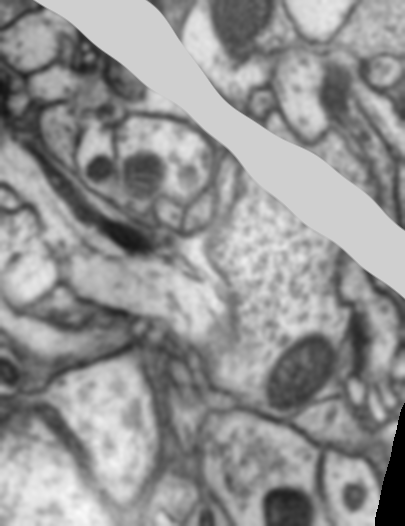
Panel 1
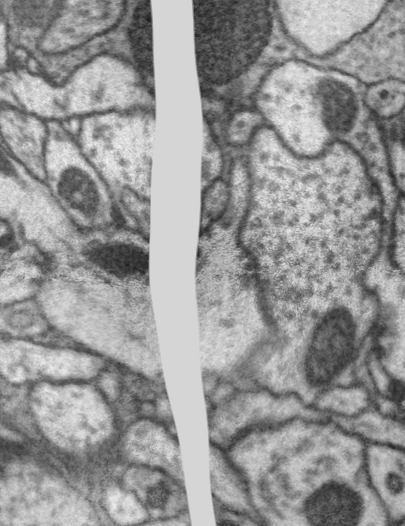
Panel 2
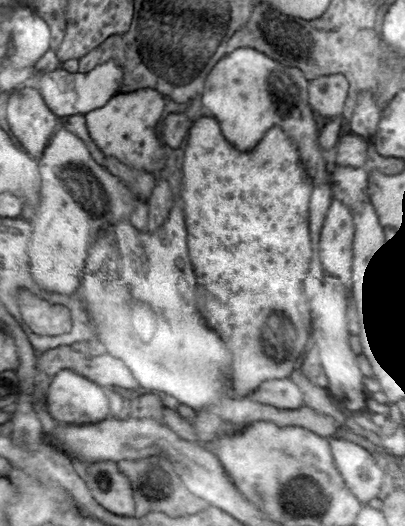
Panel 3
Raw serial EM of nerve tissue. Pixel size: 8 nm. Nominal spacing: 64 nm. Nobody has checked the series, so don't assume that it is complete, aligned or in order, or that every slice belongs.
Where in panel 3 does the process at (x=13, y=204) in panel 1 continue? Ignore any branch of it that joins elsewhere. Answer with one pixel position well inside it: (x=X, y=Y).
(x=10, y=206)

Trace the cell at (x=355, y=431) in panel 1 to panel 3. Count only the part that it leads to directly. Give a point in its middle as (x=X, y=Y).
(x=285, y=395)

